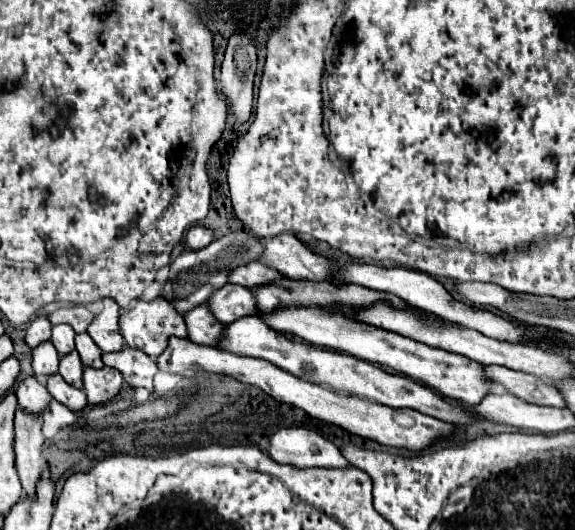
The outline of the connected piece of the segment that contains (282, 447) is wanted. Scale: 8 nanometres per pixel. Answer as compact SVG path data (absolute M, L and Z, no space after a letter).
M282 427L270 435L270 457L278 463L294 467L346 467L350 465L340 449L304 427Z

